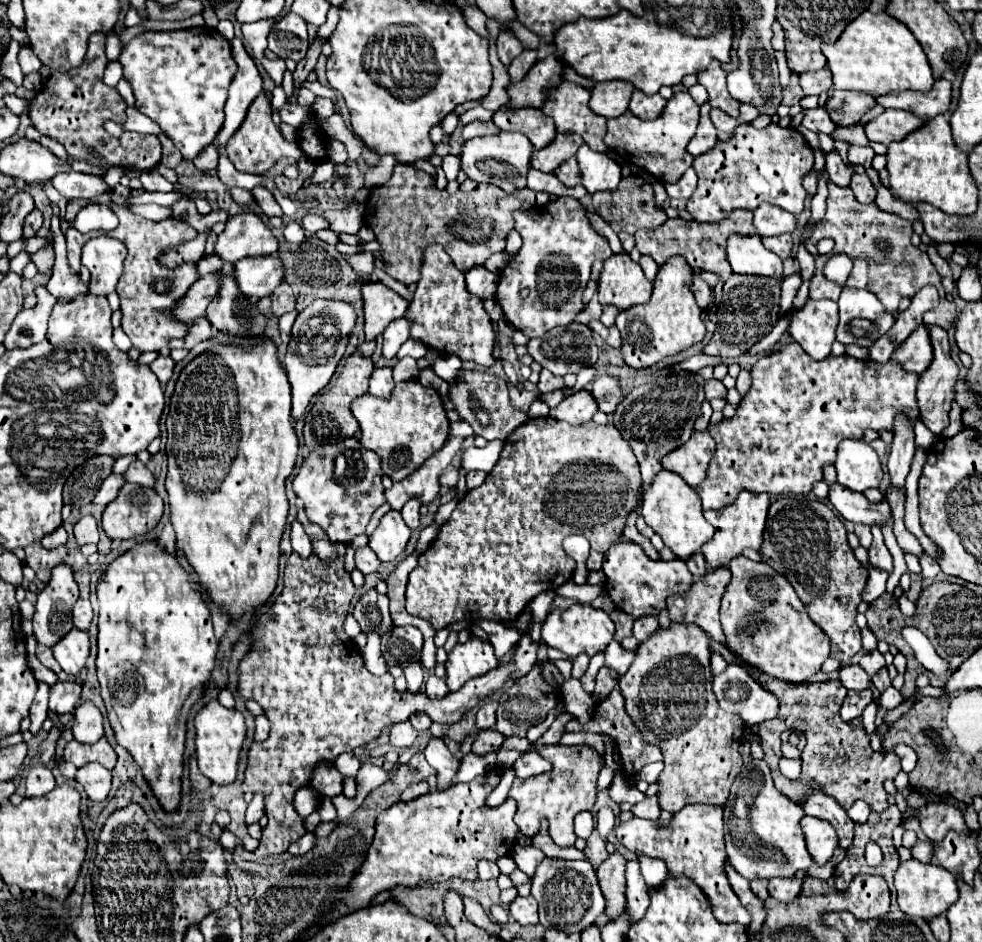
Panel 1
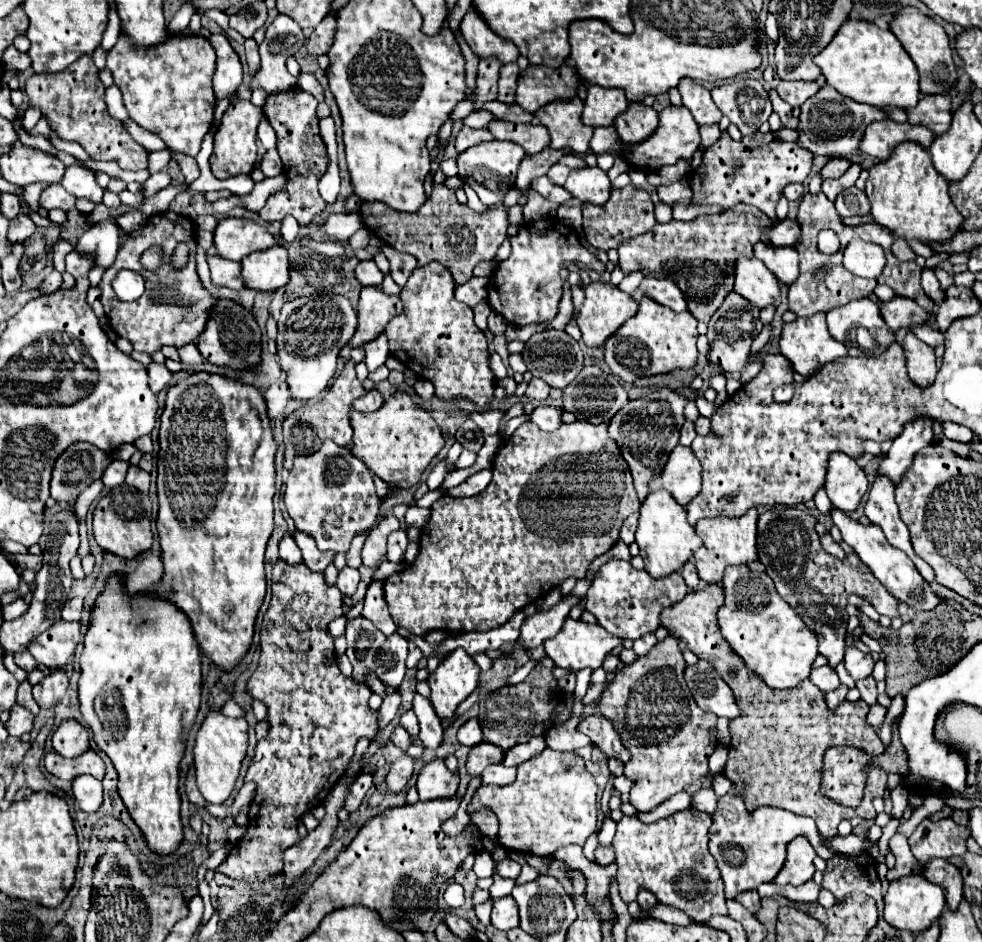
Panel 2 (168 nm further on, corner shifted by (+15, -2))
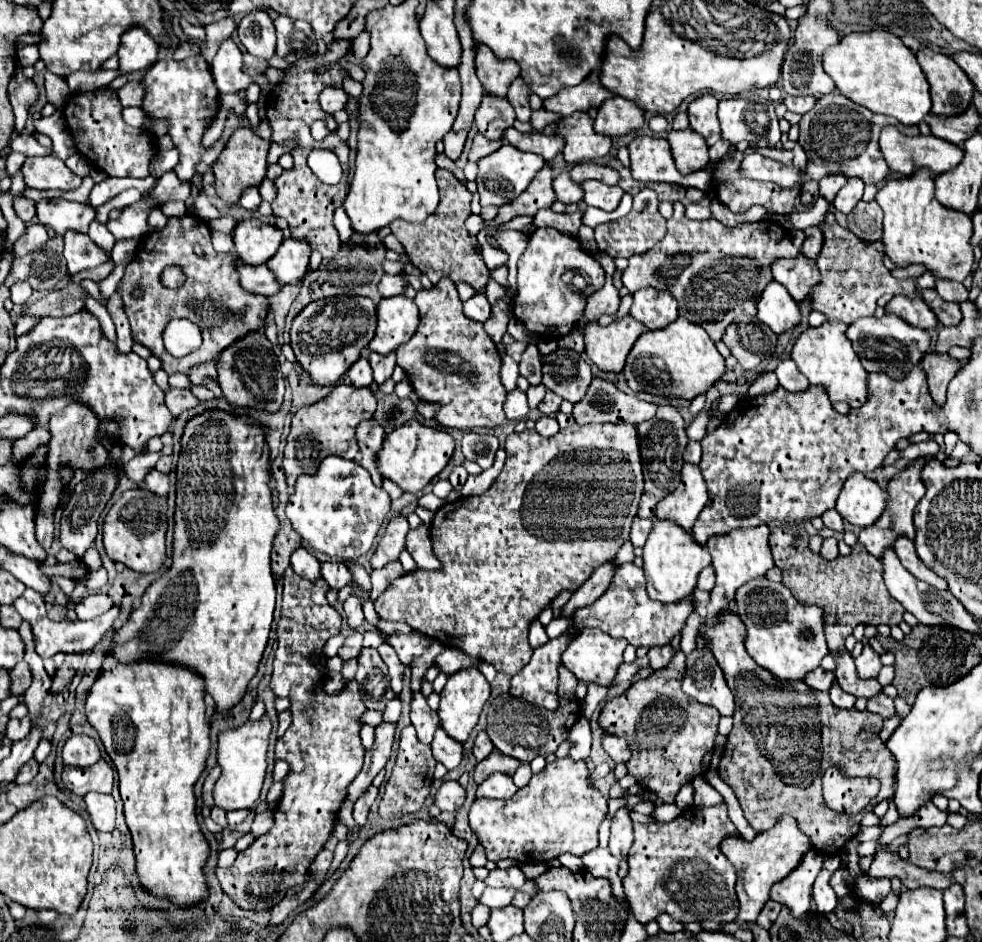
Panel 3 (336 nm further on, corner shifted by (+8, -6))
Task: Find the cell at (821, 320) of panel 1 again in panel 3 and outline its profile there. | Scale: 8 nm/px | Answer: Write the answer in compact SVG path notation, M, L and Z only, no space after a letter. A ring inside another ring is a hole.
M825 322L817 328L805 330L793 344L791 360L811 384L827 388L831 402L847 402L851 408L859 408L867 396L867 370L861 366L861 360L855 354L851 340L847 340L845 330L847 324L843 322Z

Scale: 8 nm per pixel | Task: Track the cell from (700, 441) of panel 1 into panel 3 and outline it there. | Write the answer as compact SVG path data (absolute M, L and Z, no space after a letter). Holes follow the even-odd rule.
M683 464L681 486L667 494L657 504L657 518L675 520L685 530L691 530L699 512L707 504L707 484L697 464Z

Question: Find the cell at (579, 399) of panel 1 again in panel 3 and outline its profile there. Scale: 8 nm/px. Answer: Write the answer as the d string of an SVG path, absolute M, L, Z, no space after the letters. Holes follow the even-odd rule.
M543 416L537 420L537 426L535 430L541 434L541 436L555 436L559 432L559 424L555 420L555 416Z

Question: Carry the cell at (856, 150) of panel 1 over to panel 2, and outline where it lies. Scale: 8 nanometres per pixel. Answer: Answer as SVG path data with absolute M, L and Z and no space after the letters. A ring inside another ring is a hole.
M832 156L832 158L826 162L826 166L820 170L820 176L822 176L822 180L840 178L840 176L848 170L848 166L850 166L850 162L848 162L846 158L836 158L836 156Z

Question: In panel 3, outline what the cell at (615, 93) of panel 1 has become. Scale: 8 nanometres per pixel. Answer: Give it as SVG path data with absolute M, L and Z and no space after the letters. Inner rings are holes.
M613 96L599 106L595 118L595 132L611 138L623 136L641 128L643 118L645 112L637 104L631 104L631 100L623 100L621 96Z

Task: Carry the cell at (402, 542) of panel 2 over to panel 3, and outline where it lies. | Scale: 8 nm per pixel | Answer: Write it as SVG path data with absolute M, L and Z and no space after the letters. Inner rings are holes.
M399 560L387 564L383 570L371 570L371 582L373 582L373 588L371 588L371 598L375 600L395 578L403 576L403 566Z

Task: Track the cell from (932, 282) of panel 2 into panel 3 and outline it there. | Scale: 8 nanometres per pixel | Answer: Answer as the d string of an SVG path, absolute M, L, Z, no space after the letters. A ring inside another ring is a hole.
M927 288L923 290L923 300L929 304L929 308L937 314L939 322L943 326L955 326L961 322L961 310L959 310L959 304L955 302L947 302L943 300L935 288Z

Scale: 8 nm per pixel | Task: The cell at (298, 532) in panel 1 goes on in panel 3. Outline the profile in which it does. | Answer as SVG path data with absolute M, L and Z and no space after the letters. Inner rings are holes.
M297 548L291 554L291 568L295 570L295 574L299 574L301 578L311 580L311 582L315 582L321 576L319 560L315 556L311 556L305 548Z

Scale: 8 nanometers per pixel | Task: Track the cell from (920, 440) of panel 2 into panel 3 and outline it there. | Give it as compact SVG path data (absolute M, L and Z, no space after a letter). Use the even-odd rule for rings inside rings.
M919 456L919 458L915 458L913 462L909 462L903 470L895 472L893 478L889 478L887 488L885 488L885 492L887 492L887 510L883 510L883 516L881 516L875 524L863 528L861 534L859 534L859 542L861 542L873 556L881 556L883 550L885 550L885 548L891 548L893 542L895 542L895 538L901 536L901 534L905 534L905 536L909 536L909 538L915 538L913 510L915 510L915 506L919 504L919 500L925 496L925 484L923 484L923 480L921 480L921 468L923 468L923 464L925 464L925 458Z

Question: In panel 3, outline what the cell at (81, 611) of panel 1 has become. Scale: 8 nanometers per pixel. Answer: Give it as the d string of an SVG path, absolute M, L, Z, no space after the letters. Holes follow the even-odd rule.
M91 594L75 604L75 612L79 620L91 620L107 612L111 606L113 606L113 600L107 594Z

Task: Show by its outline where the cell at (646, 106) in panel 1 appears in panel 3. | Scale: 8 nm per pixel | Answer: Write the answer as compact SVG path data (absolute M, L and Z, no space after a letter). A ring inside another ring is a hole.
M635 136L629 144L629 152L631 152L631 172L635 180L641 182L675 182L681 184L683 188L699 188L699 190L707 190L709 188L709 180L711 174L707 170L699 170L695 174L679 174L673 158L671 158L671 150L669 150L669 142L663 136Z

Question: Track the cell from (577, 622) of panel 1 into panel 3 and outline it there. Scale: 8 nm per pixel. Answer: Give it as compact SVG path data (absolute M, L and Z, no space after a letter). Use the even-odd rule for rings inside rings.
M585 628L569 642L567 650L561 654L561 662L579 680L607 686L623 662L625 646L627 640L623 638L611 638L599 628Z

